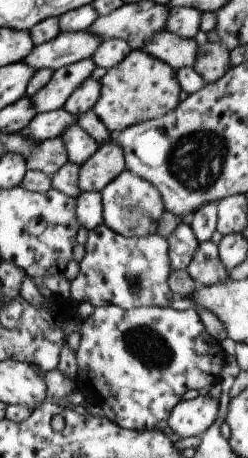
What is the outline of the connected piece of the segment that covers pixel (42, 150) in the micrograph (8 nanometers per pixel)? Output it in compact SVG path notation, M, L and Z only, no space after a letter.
M61 138L40 141L25 158L28 170L38 170L44 175L52 175L65 165L67 154L63 150Z

